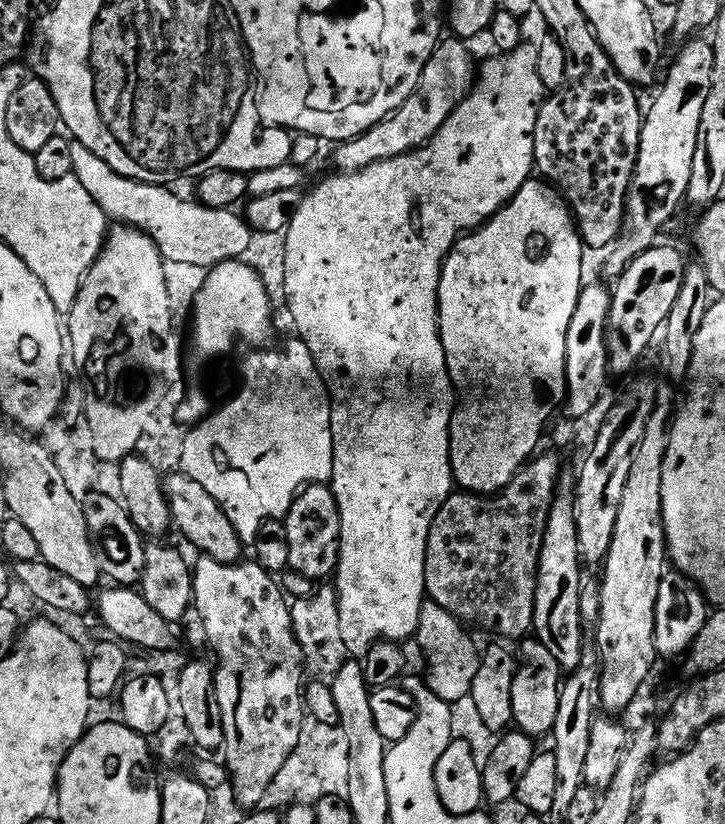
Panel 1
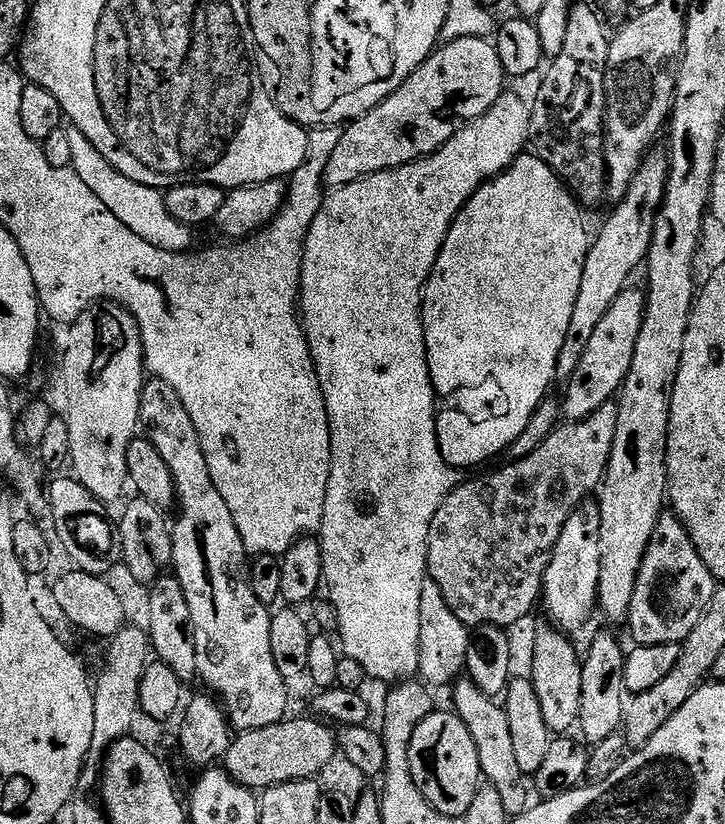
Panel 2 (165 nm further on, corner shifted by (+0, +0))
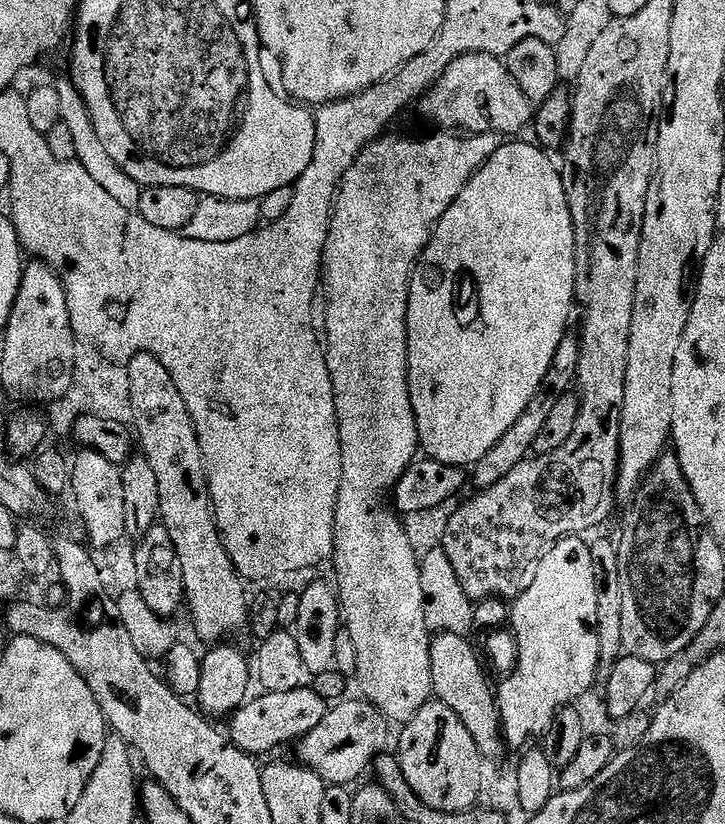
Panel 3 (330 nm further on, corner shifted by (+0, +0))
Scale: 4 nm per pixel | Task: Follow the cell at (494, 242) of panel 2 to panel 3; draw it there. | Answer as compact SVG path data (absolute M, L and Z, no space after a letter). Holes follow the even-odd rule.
M516 142L501 143L499 150L493 156L489 156L486 163L473 174L470 182L462 190L462 194L458 194L458 198L450 206L450 210L446 210L446 214L442 214L442 218L436 223L435 232L432 233L432 241L425 246L424 253L420 256L420 262L416 265L416 271L412 273L412 284L408 288L408 389L410 390L410 402L414 410L414 418L418 426L420 448L427 459L437 460L455 468L467 469L469 466L475 466L482 458L486 458L486 454L490 454L490 450L496 445L498 438L502 438L502 434L506 434L506 430L510 430L510 426L514 426L514 422L518 422L518 418L522 418L522 410L526 410L526 406L530 406L534 394L538 394L538 390L550 370L550 362L554 362L554 354L558 350L562 338L569 331L568 319L571 318L572 308L574 309L574 305L576 304L576 243L574 242L574 222L572 221L570 206L566 198L564 177L561 169L558 167L557 161L555 164L548 157L551 155L535 143L532 143L533 145L512 143Z

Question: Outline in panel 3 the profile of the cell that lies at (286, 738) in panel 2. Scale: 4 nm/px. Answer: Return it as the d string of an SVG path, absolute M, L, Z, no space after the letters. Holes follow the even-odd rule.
M345 698L333 703L321 716L318 726L301 737L295 745L295 759L303 767L323 778L328 786L352 786L352 783L373 767L377 756L388 744L389 721L378 709L363 698Z

